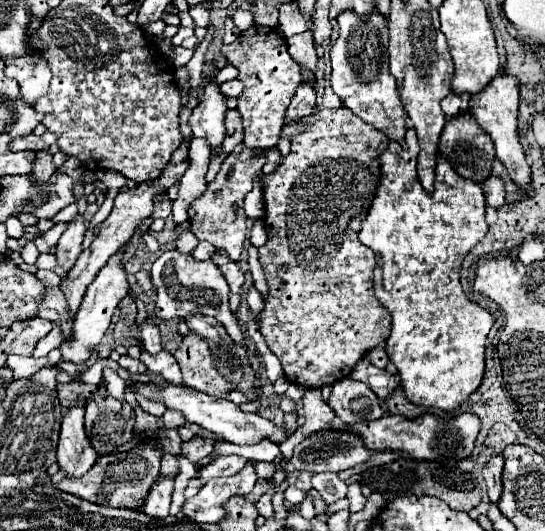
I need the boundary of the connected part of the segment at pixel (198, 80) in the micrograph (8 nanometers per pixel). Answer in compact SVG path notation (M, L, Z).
M208 26L206 38L198 44L194 58L186 64L186 68L188 68L190 74L192 74L192 78L190 78L190 84L192 84L192 96L188 98L188 106L190 106L190 108L196 108L196 104L198 104L198 88L202 86L202 76L204 76L204 72L202 72L202 70L204 70L204 54L206 54L206 46L208 46L210 40L212 40L212 32L214 32L214 28Z

